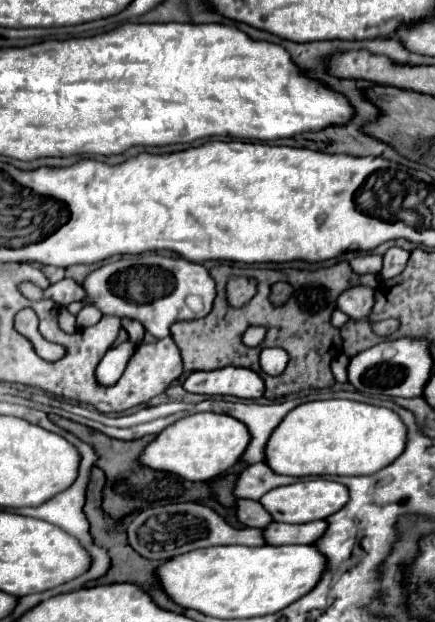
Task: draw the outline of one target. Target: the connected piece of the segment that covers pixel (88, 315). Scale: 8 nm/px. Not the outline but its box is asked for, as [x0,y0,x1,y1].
[76,304,101,328]

